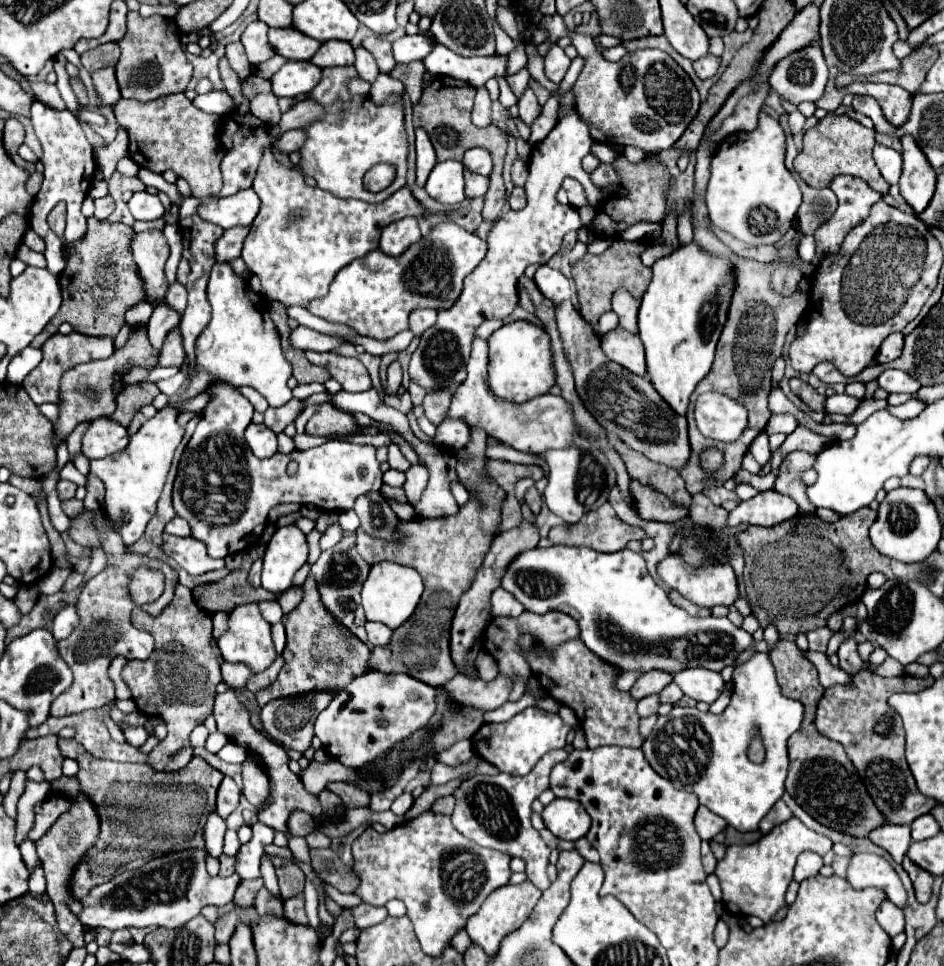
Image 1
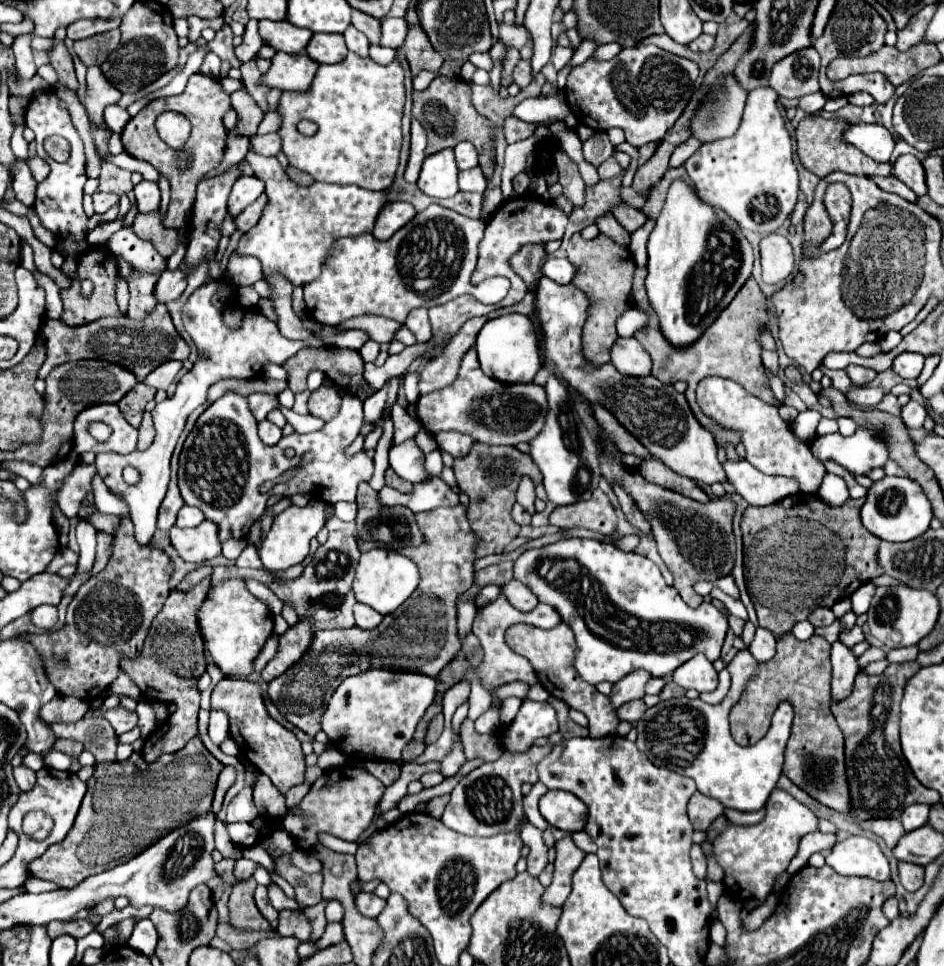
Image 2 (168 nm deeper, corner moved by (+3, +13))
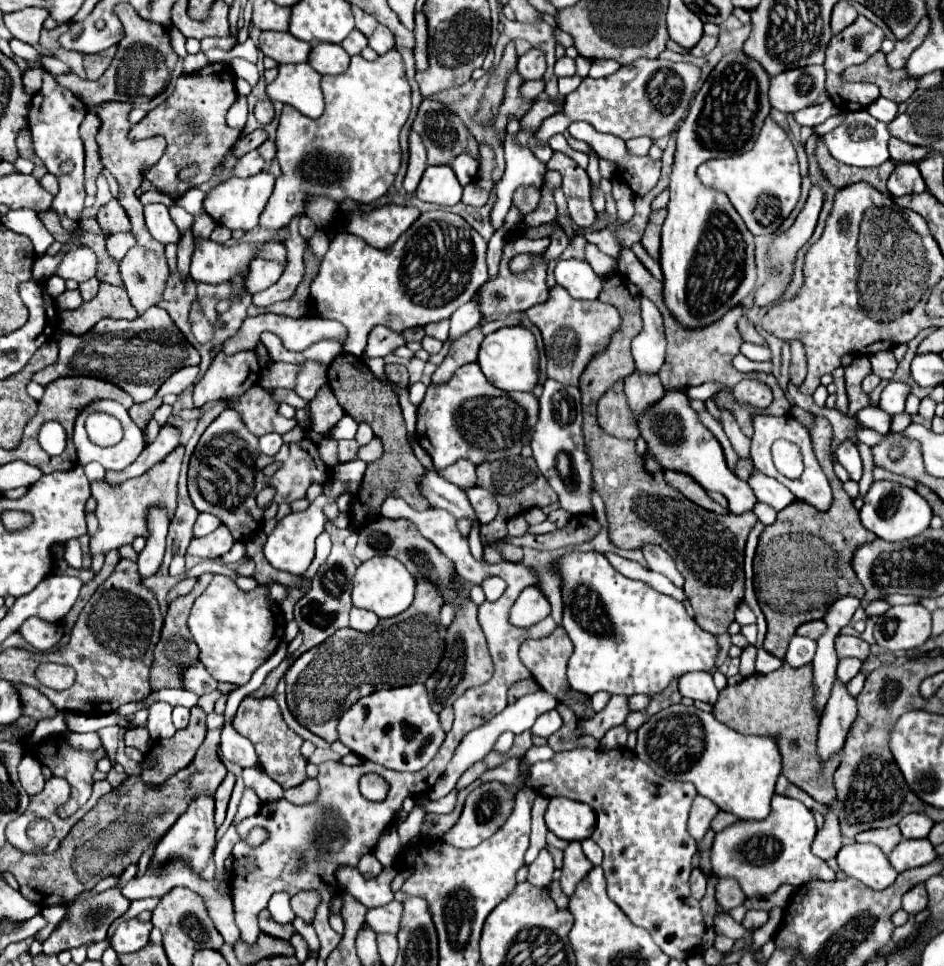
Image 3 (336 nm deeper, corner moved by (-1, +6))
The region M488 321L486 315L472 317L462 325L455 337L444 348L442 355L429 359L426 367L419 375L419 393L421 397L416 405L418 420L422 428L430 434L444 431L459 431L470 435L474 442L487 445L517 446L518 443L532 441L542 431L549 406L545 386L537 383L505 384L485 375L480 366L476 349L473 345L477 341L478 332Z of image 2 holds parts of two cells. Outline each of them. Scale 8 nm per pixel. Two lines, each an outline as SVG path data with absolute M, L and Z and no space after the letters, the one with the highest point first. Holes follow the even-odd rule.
M486 315L472 317L462 325L455 337L444 348L442 355L429 359L419 375L419 393L428 395L450 386L458 376L458 371L465 353L473 348L478 332L488 321Z
M470 348L464 355L455 381L441 391L421 395L416 405L418 420L422 428L430 434L444 431L459 431L470 435L474 442L487 445L517 446L518 443L532 441L542 431L549 406L545 386L537 383L505 384L485 375L480 366L476 349Z

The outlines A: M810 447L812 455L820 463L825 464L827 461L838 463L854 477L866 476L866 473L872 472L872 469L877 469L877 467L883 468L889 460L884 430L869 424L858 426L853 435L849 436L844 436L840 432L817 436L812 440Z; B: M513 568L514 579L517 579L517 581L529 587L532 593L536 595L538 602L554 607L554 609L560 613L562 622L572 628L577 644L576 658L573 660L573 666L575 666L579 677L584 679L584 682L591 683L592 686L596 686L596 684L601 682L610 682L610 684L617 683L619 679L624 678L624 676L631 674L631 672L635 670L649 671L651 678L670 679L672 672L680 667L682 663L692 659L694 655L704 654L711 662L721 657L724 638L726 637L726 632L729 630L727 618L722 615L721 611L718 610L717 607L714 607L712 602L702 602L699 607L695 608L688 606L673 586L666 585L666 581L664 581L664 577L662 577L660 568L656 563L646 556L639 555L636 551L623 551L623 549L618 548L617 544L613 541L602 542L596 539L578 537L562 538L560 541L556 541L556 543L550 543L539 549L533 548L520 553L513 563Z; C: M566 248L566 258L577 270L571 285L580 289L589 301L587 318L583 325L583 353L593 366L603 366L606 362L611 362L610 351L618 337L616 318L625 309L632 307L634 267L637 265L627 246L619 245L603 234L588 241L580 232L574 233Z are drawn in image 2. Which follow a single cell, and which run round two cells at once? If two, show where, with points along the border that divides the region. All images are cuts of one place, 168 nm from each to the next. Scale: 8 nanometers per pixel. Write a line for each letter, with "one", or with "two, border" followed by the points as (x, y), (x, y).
A: one
B: one
C: one

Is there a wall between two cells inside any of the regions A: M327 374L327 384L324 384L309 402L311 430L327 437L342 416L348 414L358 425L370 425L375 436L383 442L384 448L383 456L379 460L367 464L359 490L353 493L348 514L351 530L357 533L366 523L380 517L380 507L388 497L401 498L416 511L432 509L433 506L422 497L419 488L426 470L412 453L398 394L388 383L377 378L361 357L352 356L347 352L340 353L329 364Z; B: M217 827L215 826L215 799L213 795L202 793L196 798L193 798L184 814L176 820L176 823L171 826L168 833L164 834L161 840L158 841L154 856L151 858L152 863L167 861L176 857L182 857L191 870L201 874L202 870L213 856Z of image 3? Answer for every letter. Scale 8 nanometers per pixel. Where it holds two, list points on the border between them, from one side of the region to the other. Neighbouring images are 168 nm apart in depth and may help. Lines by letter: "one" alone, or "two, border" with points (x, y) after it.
A: two, border (327, 382), (337, 403), (345, 413)
B: one

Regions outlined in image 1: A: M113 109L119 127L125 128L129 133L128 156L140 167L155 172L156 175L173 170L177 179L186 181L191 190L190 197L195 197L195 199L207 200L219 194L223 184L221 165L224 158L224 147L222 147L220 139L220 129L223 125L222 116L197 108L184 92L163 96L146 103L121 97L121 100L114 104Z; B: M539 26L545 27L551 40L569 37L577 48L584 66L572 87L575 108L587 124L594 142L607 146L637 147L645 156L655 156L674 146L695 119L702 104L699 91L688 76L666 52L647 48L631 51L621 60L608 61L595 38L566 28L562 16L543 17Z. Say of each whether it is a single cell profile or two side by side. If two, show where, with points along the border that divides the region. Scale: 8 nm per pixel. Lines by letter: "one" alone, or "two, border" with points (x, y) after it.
A: one
B: one

